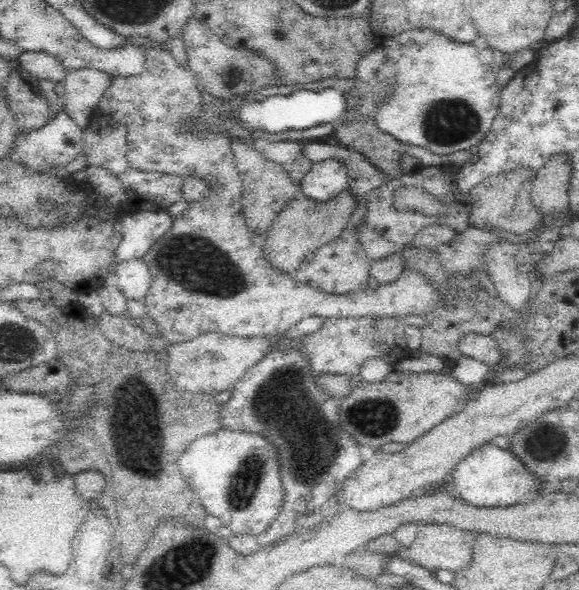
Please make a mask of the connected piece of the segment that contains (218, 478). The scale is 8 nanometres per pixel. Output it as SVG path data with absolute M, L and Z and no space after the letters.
M222 428L202 435L191 442L176 464L206 514L219 518L231 532L258 536L270 528L270 524L278 516L278 512L284 504L284 498L286 498L286 489L282 487L282 481L280 481L278 454L274 443L270 443L260 433Z

